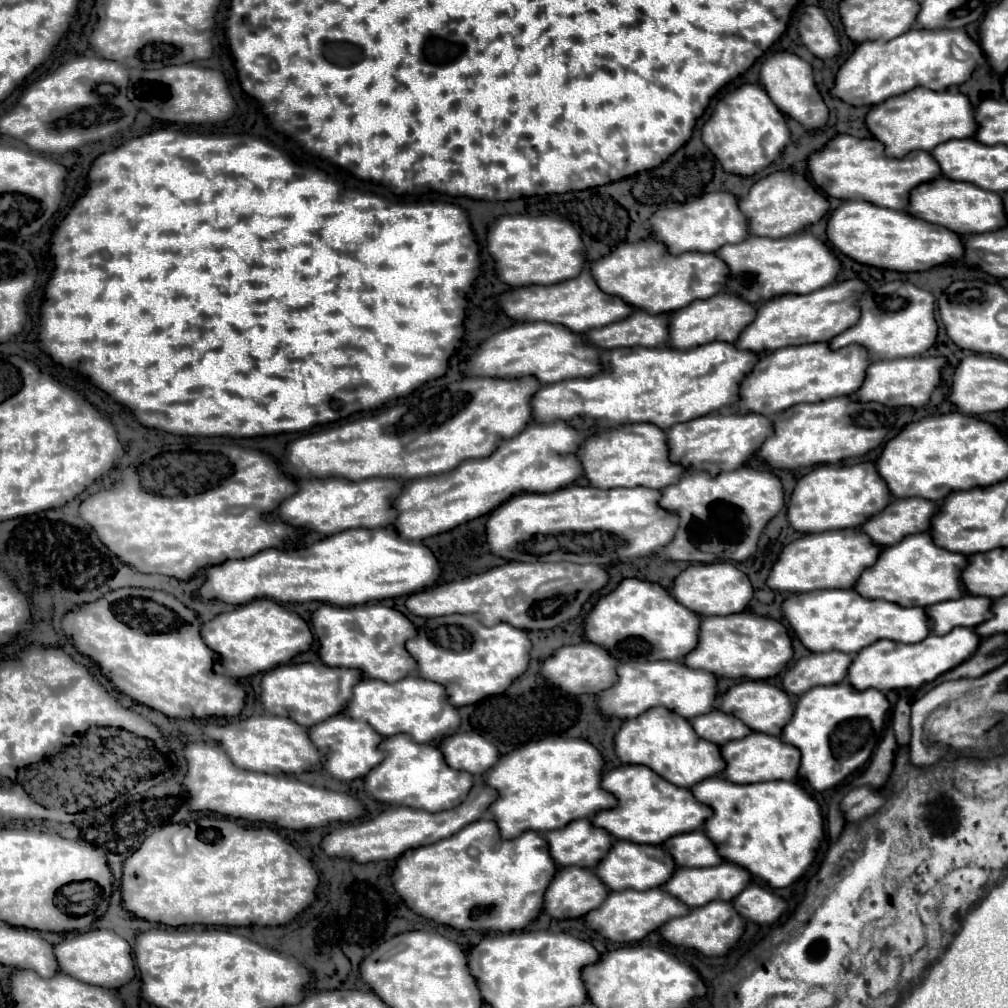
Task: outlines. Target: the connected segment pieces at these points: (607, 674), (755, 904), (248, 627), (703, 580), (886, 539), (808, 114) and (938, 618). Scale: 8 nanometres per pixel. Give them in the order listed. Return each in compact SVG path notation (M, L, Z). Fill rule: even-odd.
M582 642L576 646L564 646L556 650L556 654L544 662L540 674L570 694L600 694L618 682L616 666L618 660L614 660L614 656L606 652L606 648L594 642Z
M750 884L744 892L740 892L732 900L732 904L746 920L752 920L758 924L776 922L788 908L788 904L780 896L772 894L760 884Z
M252 600L232 612L218 614L214 620L202 624L202 638L224 658L224 664L216 662L214 670L236 678L254 676L278 664L290 662L294 656L308 652L314 640L308 622L294 610L288 610L284 604L274 600Z
M714 562L714 564L696 564L688 566L670 588L670 594L686 608L694 610L702 616L728 616L742 612L752 600L752 584L744 572L740 572L730 562Z
M896 498L884 512L872 516L862 530L880 546L894 546L902 538L918 532L928 532L934 514L940 506L924 498Z
M780 52L770 56L760 70L760 84L766 88L766 94L778 104L778 110L800 122L804 128L822 128L828 122L828 108L822 102L814 78L812 78L812 68L808 62L798 58L796 54Z
M962 596L958 600L938 602L928 608L928 614L934 622L934 634L948 634L956 626L976 628L978 624L990 620L992 602L986 596Z

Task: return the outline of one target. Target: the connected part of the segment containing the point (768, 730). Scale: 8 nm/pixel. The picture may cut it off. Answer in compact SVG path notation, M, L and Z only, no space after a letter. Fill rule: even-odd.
M746 680L742 684L732 686L720 700L718 708L726 714L732 714L736 718L740 718L744 724L748 724L752 730L756 732L764 732L770 736L780 736L782 728L788 724L788 720L792 718L792 702L788 698L788 694L784 690L780 690L774 684L766 684L766 682L756 682L756 680Z

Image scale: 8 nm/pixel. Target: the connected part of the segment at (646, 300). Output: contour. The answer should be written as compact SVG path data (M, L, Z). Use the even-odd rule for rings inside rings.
M656 238L640 240L634 244L622 244L612 254L592 262L590 270L604 292L620 296L634 308L652 314L676 312L694 300L710 298L722 292L722 284L726 284L726 264L722 264L722 260L718 260L716 254L670 254L668 248Z

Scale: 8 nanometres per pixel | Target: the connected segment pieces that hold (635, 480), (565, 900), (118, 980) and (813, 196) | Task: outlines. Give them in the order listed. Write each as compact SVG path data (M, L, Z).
M624 424L620 428L610 428L598 432L586 440L580 452L584 474L596 488L620 488L620 486L646 486L646 488L666 488L676 484L686 468L670 460L670 450L666 442L666 432L656 424Z
M560 868L550 882L544 910L558 920L582 918L606 900L608 888L588 868Z
M92 925L83 934L74 933L65 936L60 944L54 946L54 954L60 964L60 972L74 976L86 984L102 986L102 988L120 988L134 980L134 960L130 944L108 929L93 929Z
M780 170L758 180L748 196L740 200L742 212L750 220L750 230L756 236L790 236L806 226L818 222L830 208L830 202L820 190L802 174L794 170Z

